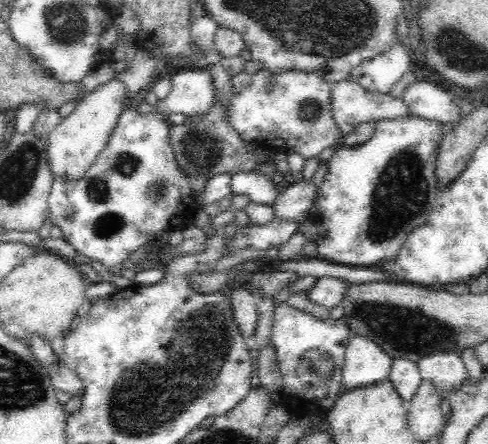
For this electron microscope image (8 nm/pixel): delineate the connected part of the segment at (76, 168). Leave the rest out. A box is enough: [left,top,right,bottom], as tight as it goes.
[47,79,129,179]

